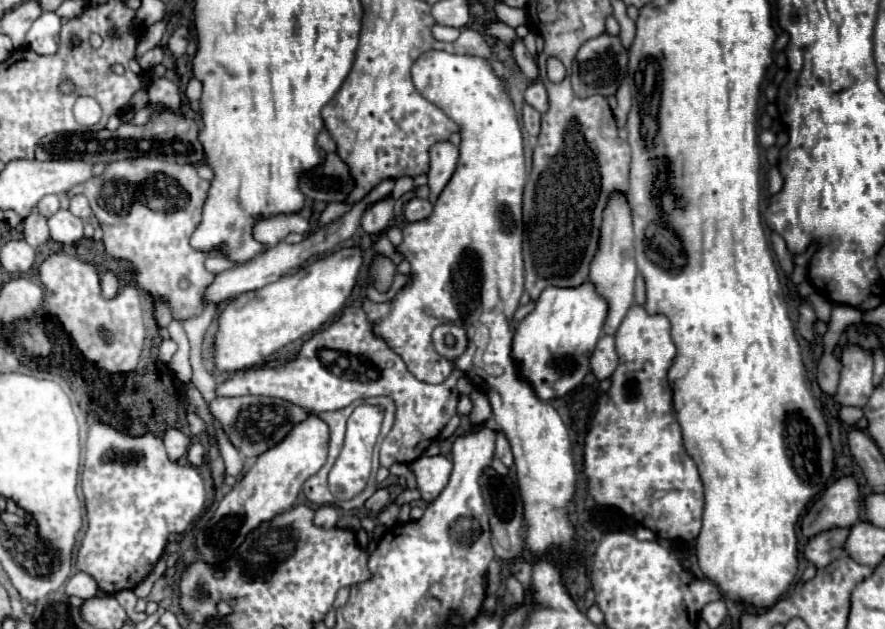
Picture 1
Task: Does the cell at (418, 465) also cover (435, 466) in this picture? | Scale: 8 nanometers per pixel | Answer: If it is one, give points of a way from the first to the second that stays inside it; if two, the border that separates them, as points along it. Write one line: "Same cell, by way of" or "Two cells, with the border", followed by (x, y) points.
Same cell, by way of (434, 465)

